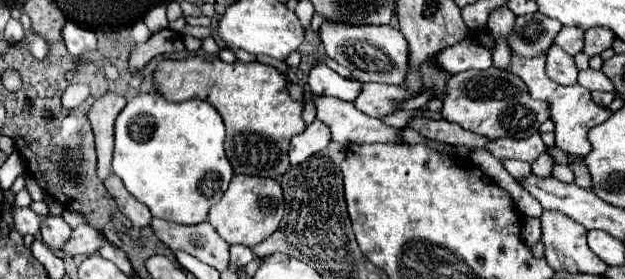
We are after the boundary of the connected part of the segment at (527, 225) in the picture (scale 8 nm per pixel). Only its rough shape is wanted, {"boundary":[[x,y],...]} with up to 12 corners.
{"boundary":[[527,217],[521,239],[533,245],[541,238],[540,218]]}

